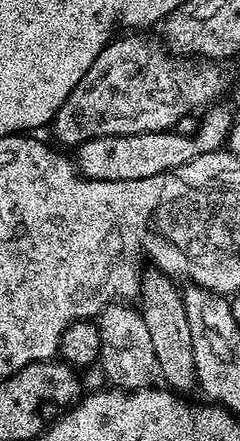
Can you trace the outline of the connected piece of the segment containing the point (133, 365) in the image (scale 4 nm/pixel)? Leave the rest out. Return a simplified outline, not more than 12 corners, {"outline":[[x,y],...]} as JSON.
{"outline":[[105,307],[100,360],[109,386],[147,389],[154,343],[139,308]]}

